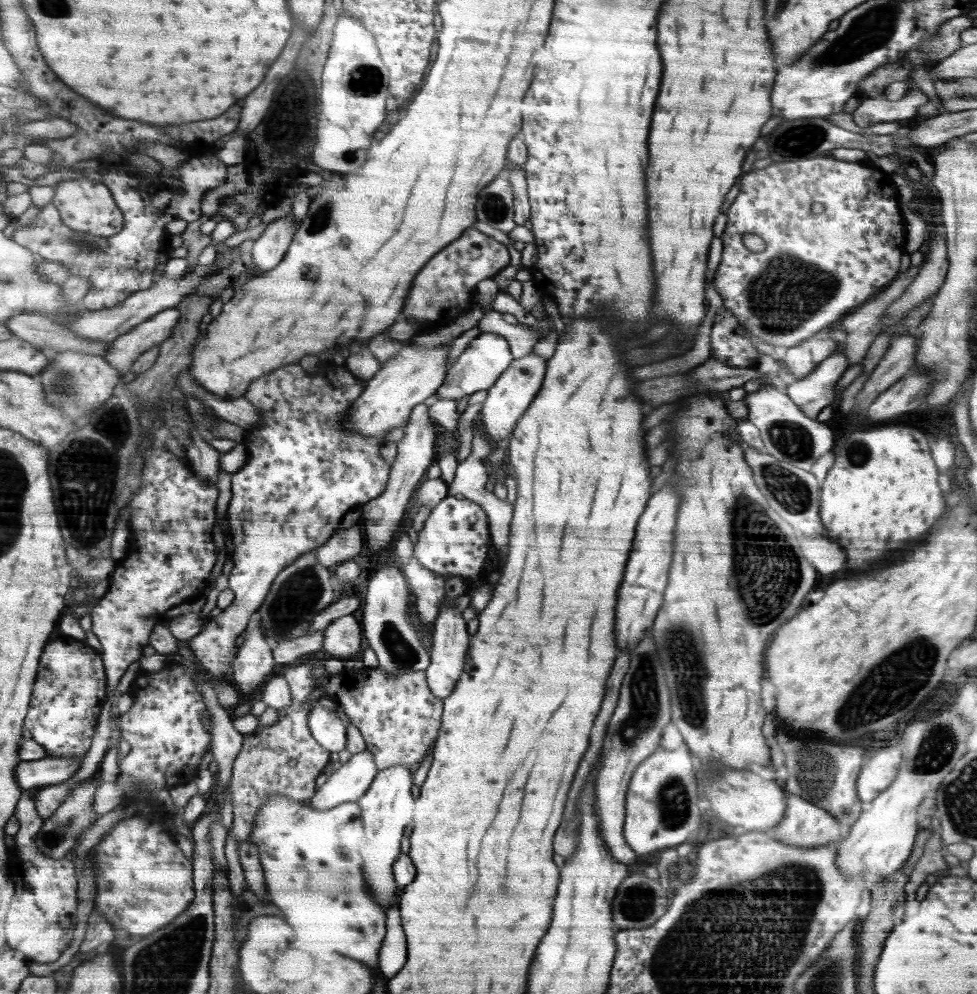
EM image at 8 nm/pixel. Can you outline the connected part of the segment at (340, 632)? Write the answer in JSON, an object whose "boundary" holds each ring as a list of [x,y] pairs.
{"boundary":[[[342,616],[332,621],[326,628],[323,638],[323,648],[332,657],[342,660],[360,652],[362,630],[358,624],[359,616]]]}

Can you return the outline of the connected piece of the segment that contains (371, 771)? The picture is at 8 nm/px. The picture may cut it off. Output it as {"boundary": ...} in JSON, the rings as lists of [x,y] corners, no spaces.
{"boundary":[[[366,748],[340,766],[310,798],[314,810],[330,810],[344,802],[357,802],[379,773],[373,754]]]}

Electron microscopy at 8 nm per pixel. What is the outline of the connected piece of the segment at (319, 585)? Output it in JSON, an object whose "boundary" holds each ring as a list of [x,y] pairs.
{"boundary":[[[310,551],[306,558],[297,559],[294,566],[288,565],[286,570],[281,570],[282,574],[278,574],[278,580],[270,587],[270,598],[266,598],[266,602],[262,602],[258,609],[259,625],[265,631],[266,640],[272,648],[276,648],[283,640],[294,640],[308,634],[317,614],[334,602],[328,567],[319,563],[317,554]]]}

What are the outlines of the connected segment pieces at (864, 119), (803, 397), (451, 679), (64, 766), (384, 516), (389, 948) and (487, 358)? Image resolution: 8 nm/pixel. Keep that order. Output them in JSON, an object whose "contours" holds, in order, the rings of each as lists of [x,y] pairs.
{"contours":[[[[911,83],[900,100],[890,101],[886,98],[864,98],[854,110],[854,124],[868,128],[876,122],[910,120],[918,116],[918,108],[928,102],[928,97],[915,84]]],[[[839,348],[804,378],[788,381],[785,393],[806,416],[816,419],[826,406],[831,404],[836,407],[840,396],[835,393],[834,387],[849,367],[846,355]]],[[[446,607],[444,611],[441,611],[440,608],[438,618],[435,620],[431,634],[432,644],[429,650],[430,662],[424,671],[428,676],[429,689],[438,698],[445,699],[450,696],[462,674],[467,660],[469,638],[471,637],[466,623],[462,613],[458,609],[454,609],[454,607]]],[[[84,756],[67,758],[42,757],[30,762],[22,761],[17,768],[17,779],[22,790],[62,784],[78,770]]],[[[421,403],[415,406],[409,415],[408,424],[402,428],[404,437],[397,443],[397,455],[392,464],[393,470],[390,474],[388,488],[381,497],[376,497],[362,506],[359,524],[364,533],[364,551],[368,554],[380,554],[380,552],[384,552],[384,548],[390,546],[392,538],[396,536],[396,532],[400,528],[406,506],[410,504],[410,498],[412,498],[416,486],[420,484],[422,476],[426,474],[426,470],[434,458],[436,434],[434,434],[434,426],[430,422],[428,406]]],[[[400,902],[385,911],[387,914],[386,942],[382,942],[382,950],[378,956],[378,966],[382,966],[381,973],[386,978],[392,978],[402,970],[408,958],[408,943],[405,930],[401,922]]],[[[482,333],[475,337],[448,370],[448,376],[436,396],[440,400],[456,400],[471,396],[478,390],[488,390],[501,378],[501,374],[514,361],[510,346],[504,337],[495,333]]]]}

